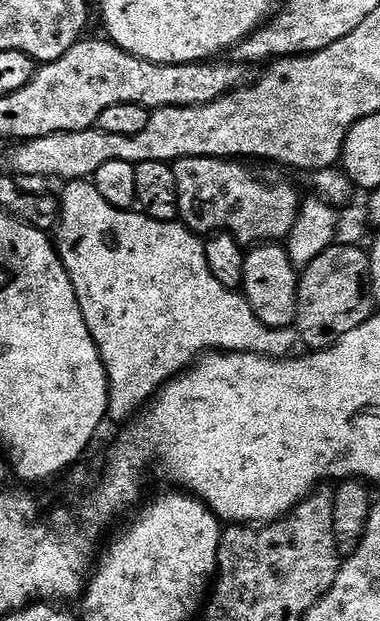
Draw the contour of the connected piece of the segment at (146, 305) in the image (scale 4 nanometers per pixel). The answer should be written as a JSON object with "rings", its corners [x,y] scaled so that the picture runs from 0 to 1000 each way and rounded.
{"rings":[[[189,290],[176,295],[168,308],[155,308],[158,354],[142,377],[142,395],[155,407],[163,425],[195,457],[195,470],[205,477],[205,490],[216,496],[216,509],[226,515],[226,528],[237,528],[237,541],[258,560],[284,601],[284,673],[292,678],[334,681],[371,657],[387,655],[421,626],[453,614],[466,602],[484,601],[539,567],[608,567],[613,570],[697,570],[703,576],[753,576],[771,568],[768,556],[782,556],[787,538],[774,525],[753,530],[705,530],[679,509],[668,509],[668,496],[658,496],[653,481],[639,472],[597,467],[563,451],[553,440],[553,425],[542,425],[542,406],[529,378],[505,375],[482,357],[418,357],[403,351],[347,338],[313,338],[279,322],[268,322],[268,309],[258,309],[250,291]]]}

